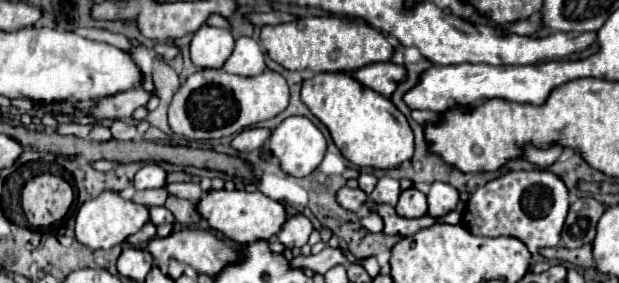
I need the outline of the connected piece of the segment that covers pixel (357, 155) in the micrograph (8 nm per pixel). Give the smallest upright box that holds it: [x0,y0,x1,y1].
[301,73,413,169]

